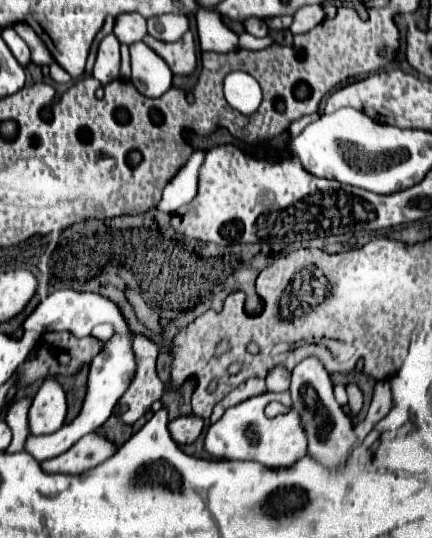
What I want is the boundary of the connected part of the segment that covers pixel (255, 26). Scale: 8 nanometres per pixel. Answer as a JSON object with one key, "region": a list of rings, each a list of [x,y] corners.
{"region":[[[247,18],[245,22],[243,22],[243,28],[245,28],[245,32],[249,32],[249,34],[253,34],[253,36],[257,36],[257,38],[263,38],[263,36],[267,36],[267,24],[261,20],[261,18]]]}

